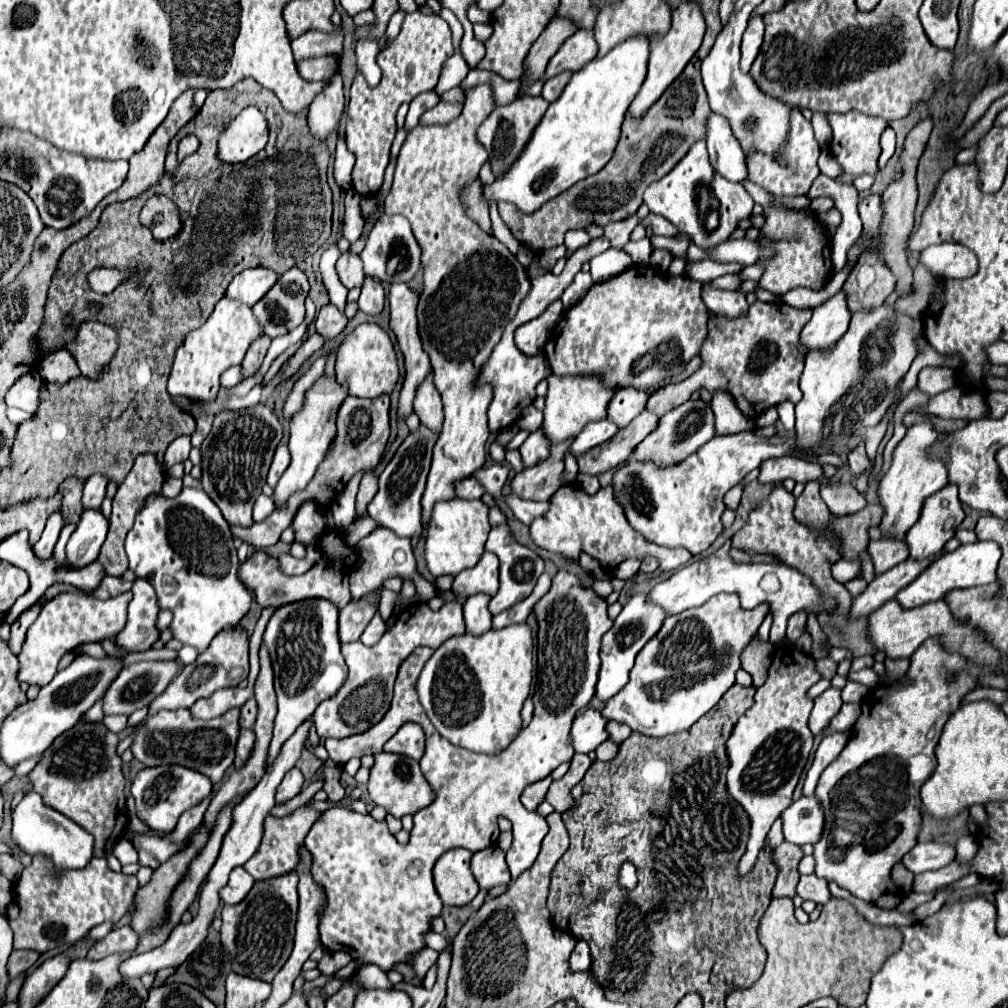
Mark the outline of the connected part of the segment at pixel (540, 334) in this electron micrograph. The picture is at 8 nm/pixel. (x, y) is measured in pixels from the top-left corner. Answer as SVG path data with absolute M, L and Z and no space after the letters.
M555 300L539 318L519 326L515 330L515 344L521 352L535 356L543 350L543 346L547 344L551 330L559 324L559 320L563 318L563 304L561 300Z

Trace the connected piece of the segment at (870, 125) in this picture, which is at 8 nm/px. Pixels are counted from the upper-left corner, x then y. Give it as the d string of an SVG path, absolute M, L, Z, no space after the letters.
M829 112L827 120L833 128L833 138L831 138L831 152L837 160L837 164L841 166L841 174L837 176L837 182L843 184L851 184L855 176L861 174L875 174L877 172L877 162L881 156L881 146L879 146L879 136L883 132L883 128L887 126L887 122L883 118L875 118L875 116L867 116L863 112Z

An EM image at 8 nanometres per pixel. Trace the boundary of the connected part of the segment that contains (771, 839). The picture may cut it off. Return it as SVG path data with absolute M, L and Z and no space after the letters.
M778 818L772 825L770 831L766 836L765 842L770 844L770 846L775 849L784 841L783 831L782 831L782 820Z

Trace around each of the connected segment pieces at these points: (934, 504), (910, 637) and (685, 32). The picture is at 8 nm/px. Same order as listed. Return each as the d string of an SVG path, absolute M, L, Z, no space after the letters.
M953 484L945 486L935 496L927 498L925 504L923 504L923 510L921 510L921 518L915 522L915 526L907 532L907 538L905 538L905 542L909 546L909 558L927 560L927 558L939 554L943 550L945 542L949 538L953 538L955 528L961 524L963 518L965 518L965 514L963 514L961 502L957 498L957 488Z
M895 598L885 602L881 608L873 610L867 618L867 638L873 642L873 646L881 652L885 652L889 658L909 658L927 638L943 634L943 646L951 652L961 652L969 660L977 664L993 664L997 666L1001 660L1001 654L993 650L989 644L985 644L983 636L967 626L965 622L957 622L949 610L949 606L943 600L935 600L929 604L923 604L919 608L905 610Z
M687 2L687 6L679 6L679 10L673 12L673 20L671 20L669 32L663 38L653 38L651 40L647 78L645 78L641 90L637 92L635 100L629 106L629 114L635 120L639 120L661 98L661 94L669 88L669 84L683 72L683 68L687 66L687 62L693 58L693 54L701 46L703 34L705 34L705 22L703 22L699 6L695 6L693 2Z

